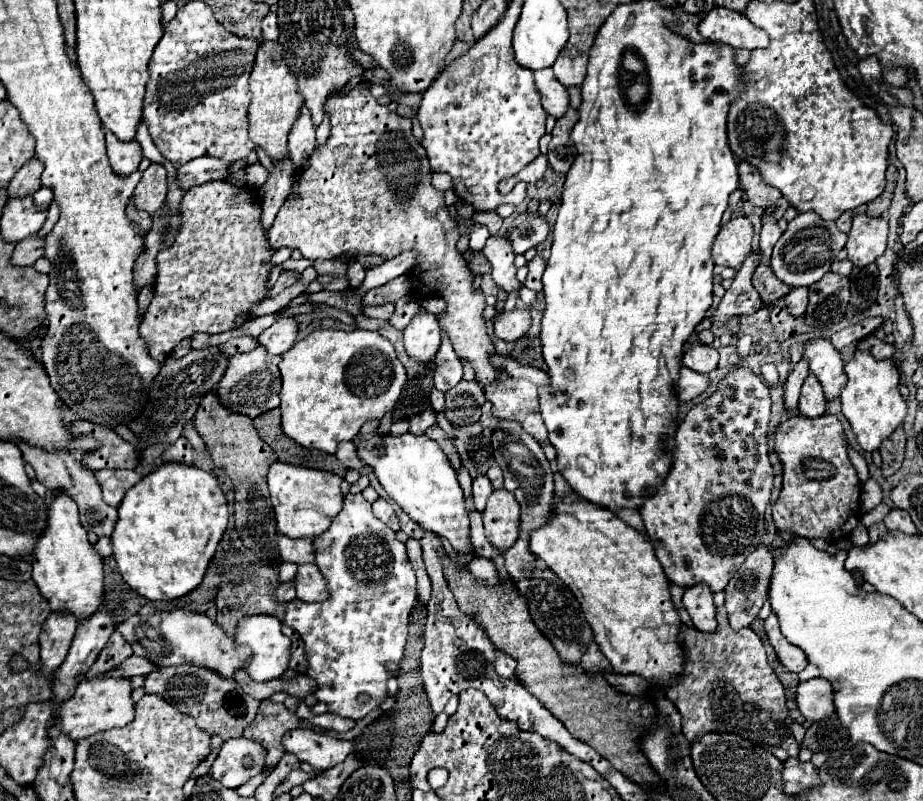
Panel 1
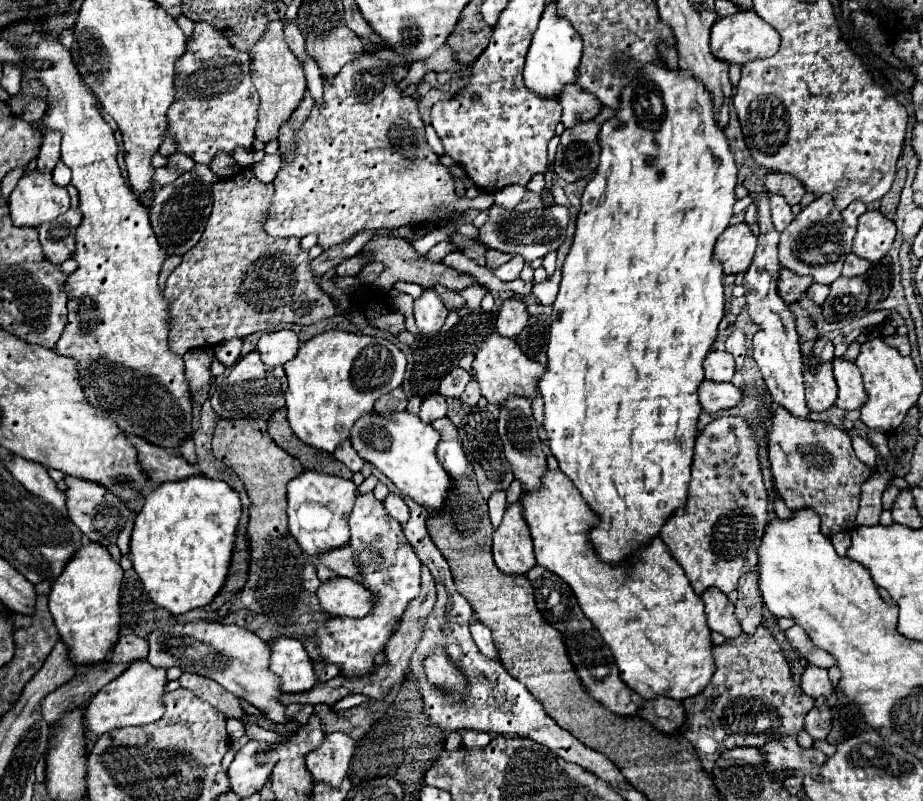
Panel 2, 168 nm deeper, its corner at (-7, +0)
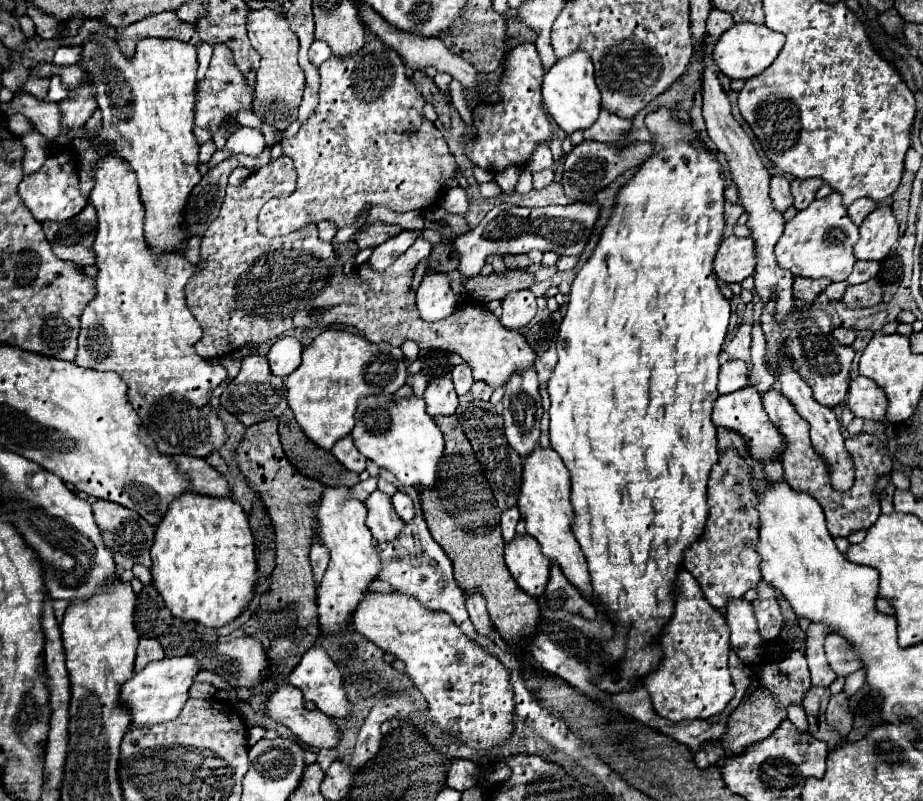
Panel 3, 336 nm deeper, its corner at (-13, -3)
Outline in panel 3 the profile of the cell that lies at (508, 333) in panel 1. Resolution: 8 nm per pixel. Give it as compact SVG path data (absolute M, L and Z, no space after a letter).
M530 289L512 291L502 299L502 317L500 323L506 329L522 329L536 315L536 297Z

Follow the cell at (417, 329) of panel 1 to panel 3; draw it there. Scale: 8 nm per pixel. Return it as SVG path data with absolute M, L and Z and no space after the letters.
M428 273L416 293L416 307L420 317L428 323L440 321L456 309L456 295L450 289L450 281L442 273Z

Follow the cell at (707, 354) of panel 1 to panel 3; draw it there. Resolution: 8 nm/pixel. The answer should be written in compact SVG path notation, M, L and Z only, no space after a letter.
M726 361L720 367L720 379L718 379L718 393L732 393L748 385L748 371L746 363L742 361Z

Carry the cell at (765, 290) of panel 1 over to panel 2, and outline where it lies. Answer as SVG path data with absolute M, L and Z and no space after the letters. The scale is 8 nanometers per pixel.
M782 268L780 270L778 292L780 292L780 296L782 296L782 300L786 304L794 304L794 302L798 302L804 296L804 292L810 288L812 282L814 280L810 276L798 276L798 274Z

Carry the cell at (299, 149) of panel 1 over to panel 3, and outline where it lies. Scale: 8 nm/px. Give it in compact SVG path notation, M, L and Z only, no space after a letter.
M314 41L310 45L310 55L308 57L312 59L312 65L320 67L324 61L330 59L330 55L332 55L332 51L330 51L330 47L324 41Z

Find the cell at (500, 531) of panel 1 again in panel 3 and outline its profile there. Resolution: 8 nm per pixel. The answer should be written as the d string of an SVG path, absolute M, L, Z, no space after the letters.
M516 535L512 539L512 543L506 543L506 567L512 573L512 577L516 579L516 583L528 593L528 595L536 595L540 597L544 593L544 587L548 583L548 573L550 573L550 559L542 555L540 551L540 543L530 537L530 535Z

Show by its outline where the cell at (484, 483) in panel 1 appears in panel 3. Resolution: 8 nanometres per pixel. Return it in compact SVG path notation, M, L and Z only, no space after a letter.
M510 507L508 511L502 513L502 519L500 519L500 527L502 527L502 537L504 541L510 541L514 537L514 529L516 529L516 523L520 519L520 511L518 507Z

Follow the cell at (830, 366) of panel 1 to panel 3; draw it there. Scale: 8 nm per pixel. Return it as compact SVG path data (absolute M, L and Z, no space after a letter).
M858 375L850 381L848 387L848 407L854 417L884 421L888 401L884 391L874 381Z

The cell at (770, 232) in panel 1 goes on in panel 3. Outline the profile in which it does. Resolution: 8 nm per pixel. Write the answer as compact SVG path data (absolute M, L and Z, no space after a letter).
M774 175L770 181L770 197L774 201L776 211L784 213L792 207L792 195L790 195L790 181L782 175Z

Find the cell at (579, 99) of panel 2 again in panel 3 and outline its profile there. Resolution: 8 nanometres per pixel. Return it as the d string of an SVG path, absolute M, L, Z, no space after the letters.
M602 109L596 123L588 129L584 129L584 139L594 139L594 141L602 141L602 143L620 143L626 145L626 141L620 139L620 133L630 131L632 121L630 119L622 119L612 115L610 111Z

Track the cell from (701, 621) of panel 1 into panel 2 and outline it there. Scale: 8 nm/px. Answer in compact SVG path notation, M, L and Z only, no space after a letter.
M710 588L702 594L702 600L706 606L708 626L714 632L720 632L724 638L736 638L738 634L742 634L742 628L734 614L734 604L726 594L718 592L718 588Z

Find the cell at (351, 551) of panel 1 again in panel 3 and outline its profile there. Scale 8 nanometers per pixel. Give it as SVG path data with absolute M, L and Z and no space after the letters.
M376 489L364 503L368 509L366 527L372 531L374 541L378 545L388 543L388 541L396 541L400 531L404 529L404 521L396 515L390 497Z

